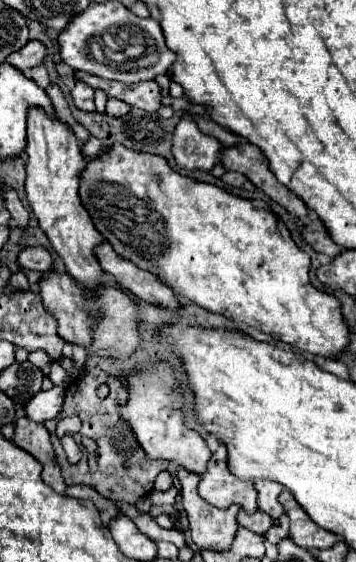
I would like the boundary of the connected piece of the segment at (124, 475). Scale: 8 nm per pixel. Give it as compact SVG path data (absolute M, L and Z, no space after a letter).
M104 373L104 383L110 387L110 395L102 401L96 395L96 389L100 385L100 377L92 377L92 383L86 383L86 389L80 389L80 393L66 393L64 399L64 409L62 417L68 415L78 415L82 419L82 431L80 431L80 449L82 449L82 461L72 465L66 459L66 453L62 445L58 443L58 435L54 433L56 421L46 421L46 427L52 435L52 445L58 455L58 465L62 469L62 477L66 485L90 485L94 487L100 495L112 499L112 501L122 501L136 505L140 497L150 495L154 487L154 479L160 471L168 469L168 463L158 463L146 457L146 453L140 449L136 443L130 427L120 419L118 411L112 409L112 413L106 413L106 407L116 407L118 401L124 397L124 383L114 377L114 383L108 383L108 373Z

